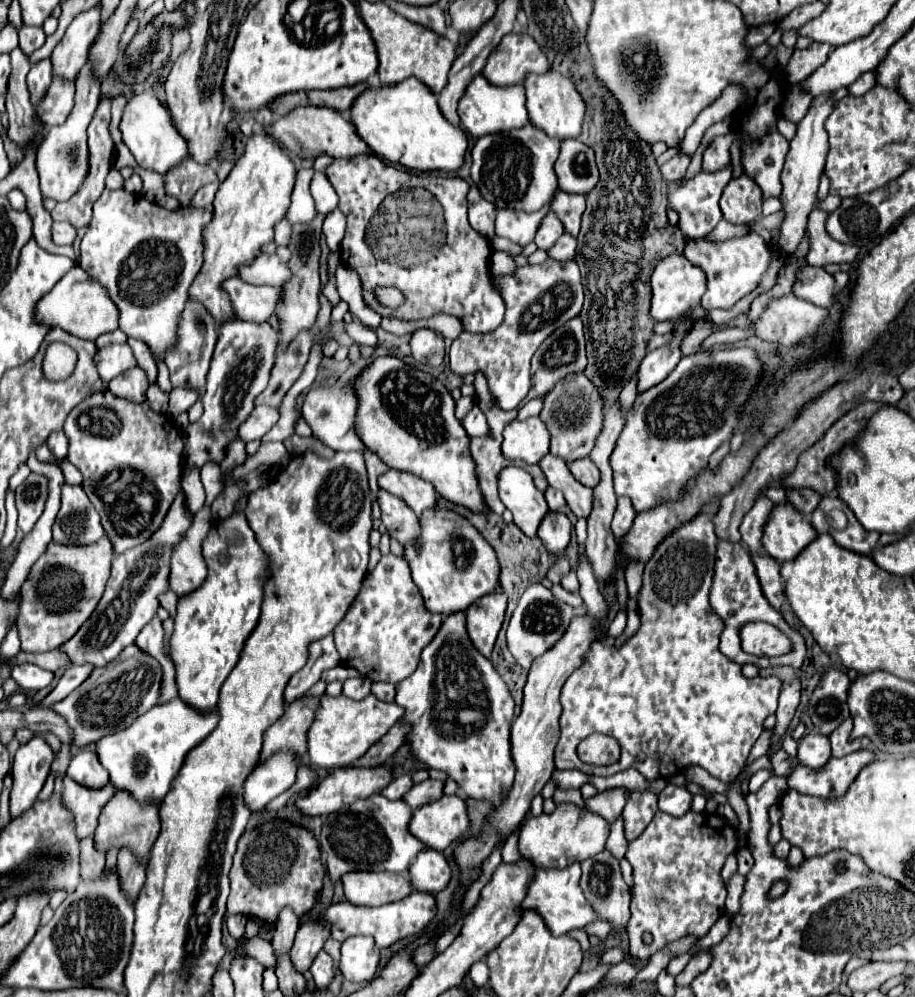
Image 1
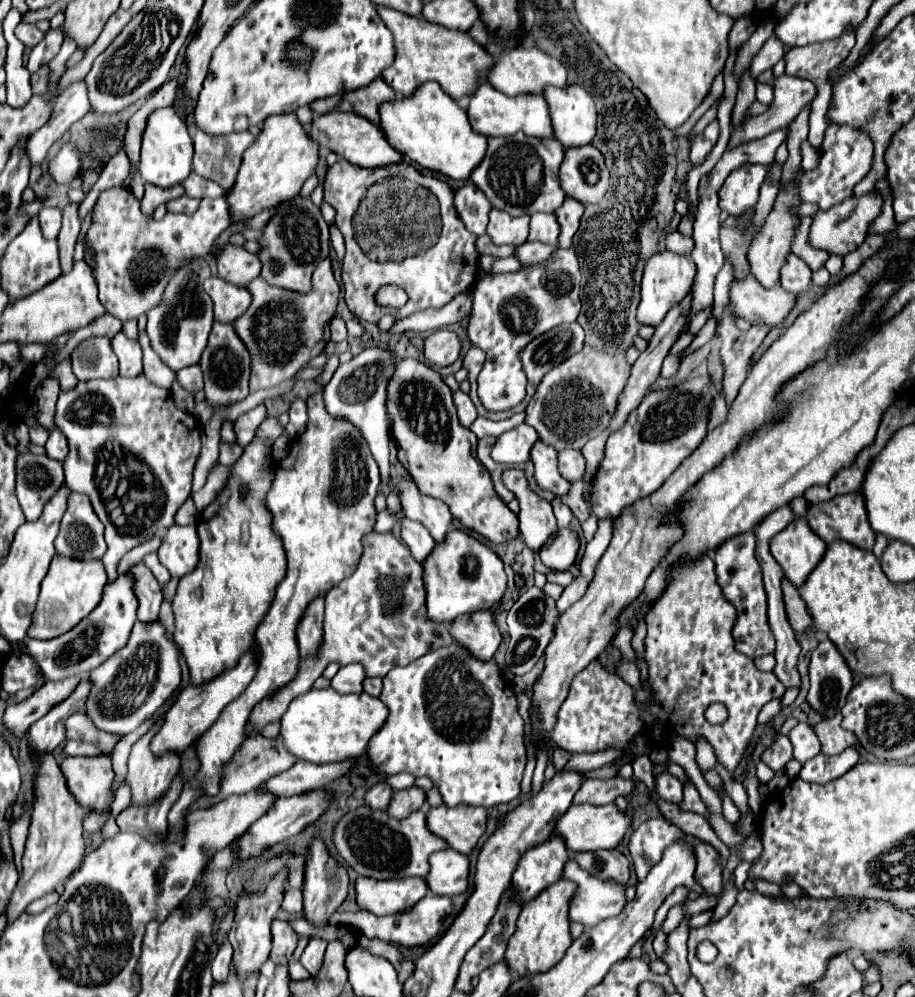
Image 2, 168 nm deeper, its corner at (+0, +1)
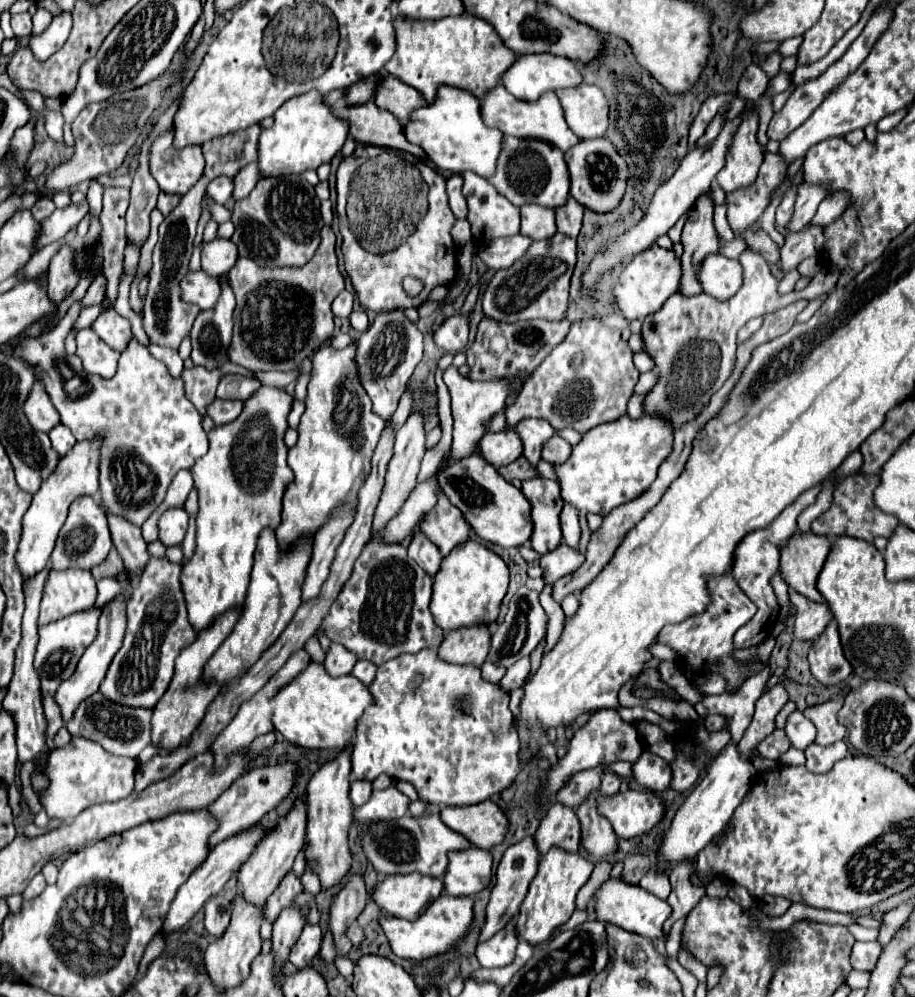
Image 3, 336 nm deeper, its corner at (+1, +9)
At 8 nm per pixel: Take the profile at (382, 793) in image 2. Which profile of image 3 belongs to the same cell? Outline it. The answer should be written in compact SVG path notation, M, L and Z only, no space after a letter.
M355 780L351 784L351 794L349 794L353 806L357 806L357 808L363 806L369 800L371 792L373 792L373 782L371 780Z

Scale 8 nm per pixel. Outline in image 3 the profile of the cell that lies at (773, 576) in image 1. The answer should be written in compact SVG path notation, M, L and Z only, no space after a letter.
M789 590L789 602L797 608L793 622L797 640L815 640L833 618L823 602L811 600L811 604L807 604L807 598L795 590Z

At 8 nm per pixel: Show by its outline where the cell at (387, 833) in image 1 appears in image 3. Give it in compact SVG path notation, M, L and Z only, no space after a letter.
M427 814L421 818L403 816L401 820L369 822L361 828L361 848L367 862L379 874L411 874L421 872L425 876L441 878L447 868L447 852L469 848L469 840L451 828L447 828L439 814Z

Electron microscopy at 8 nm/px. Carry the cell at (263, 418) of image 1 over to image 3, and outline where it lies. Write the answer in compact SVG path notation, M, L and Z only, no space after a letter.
M213 400L213 404L207 408L207 414L213 418L215 426L223 426L233 422L241 414L241 400Z

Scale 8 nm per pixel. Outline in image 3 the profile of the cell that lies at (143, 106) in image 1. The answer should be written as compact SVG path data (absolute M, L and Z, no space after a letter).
M173 126L159 134L149 150L149 170L161 192L185 194L203 174L201 148L189 146L181 152L173 150Z

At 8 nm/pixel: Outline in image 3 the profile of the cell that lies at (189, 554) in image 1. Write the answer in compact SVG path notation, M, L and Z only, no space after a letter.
M181 508L167 510L159 518L159 540L161 540L161 544L165 548L181 546L185 534L187 534L187 522L189 522L189 516L185 510L181 510Z

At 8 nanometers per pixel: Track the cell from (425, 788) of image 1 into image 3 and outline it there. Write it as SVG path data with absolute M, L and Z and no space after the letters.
M389 786L385 790L373 792L371 800L355 810L355 818L359 824L367 824L369 820L389 820L401 818L409 810L409 798L397 790L397 786Z

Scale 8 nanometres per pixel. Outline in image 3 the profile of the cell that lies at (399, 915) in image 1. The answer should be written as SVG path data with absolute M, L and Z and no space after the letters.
M441 894L417 920L403 920L403 918L387 918L381 916L379 924L393 948L393 952L401 958L421 962L425 958L445 954L459 938L463 938L469 930L473 920L473 898L469 896L447 896Z

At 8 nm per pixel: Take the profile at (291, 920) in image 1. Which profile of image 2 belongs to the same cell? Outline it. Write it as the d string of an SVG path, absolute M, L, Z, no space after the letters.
M298 888L288 890L286 896L284 896L284 902L282 902L282 910L286 910L286 912L300 912L300 910L303 910L302 890L298 890Z

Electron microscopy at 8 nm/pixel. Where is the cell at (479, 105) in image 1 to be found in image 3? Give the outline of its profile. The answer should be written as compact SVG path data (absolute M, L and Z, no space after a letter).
M497 84L497 88L493 88L493 92L489 92L489 96L481 98L481 118L489 128L497 128L507 136L537 138L543 142L551 142L553 146L557 146L563 152L579 142L579 138L569 130L569 126L563 118L561 104L553 92L545 92L545 96L541 96L541 100L535 100L533 104L529 104L527 100L517 100L513 94L509 94L503 84Z

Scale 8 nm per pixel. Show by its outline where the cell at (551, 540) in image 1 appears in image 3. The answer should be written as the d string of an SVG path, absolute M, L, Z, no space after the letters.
M561 542L553 552L547 552L545 556L541 556L543 580L545 584L553 584L565 574L575 572L581 564L583 564L583 554Z

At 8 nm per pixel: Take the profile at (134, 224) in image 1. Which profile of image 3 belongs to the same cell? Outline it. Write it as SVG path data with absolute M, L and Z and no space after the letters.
M249 164L245 166L235 178L233 178L233 196L231 200L237 202L237 200L243 200L243 196L249 196L249 192L255 188L259 180L259 170L257 170L257 164Z

